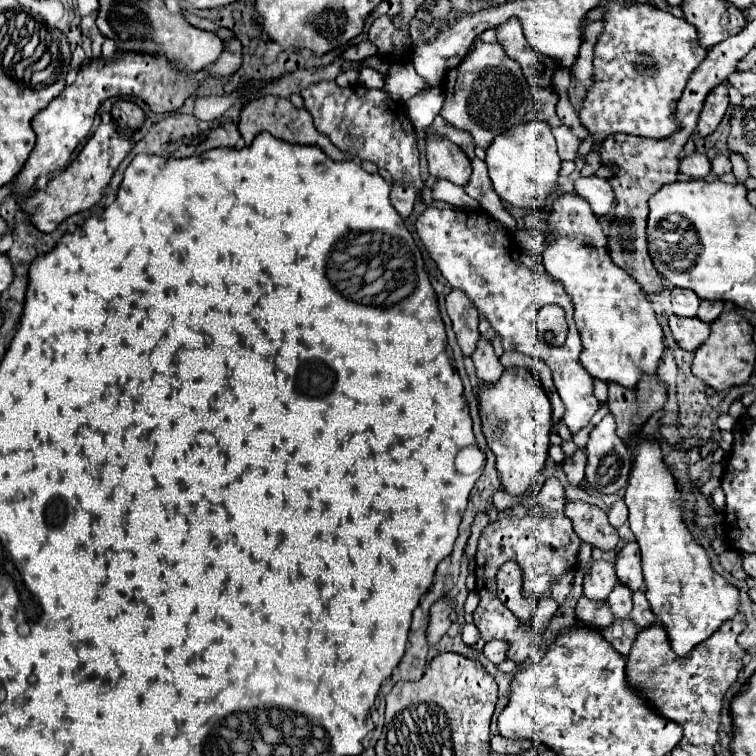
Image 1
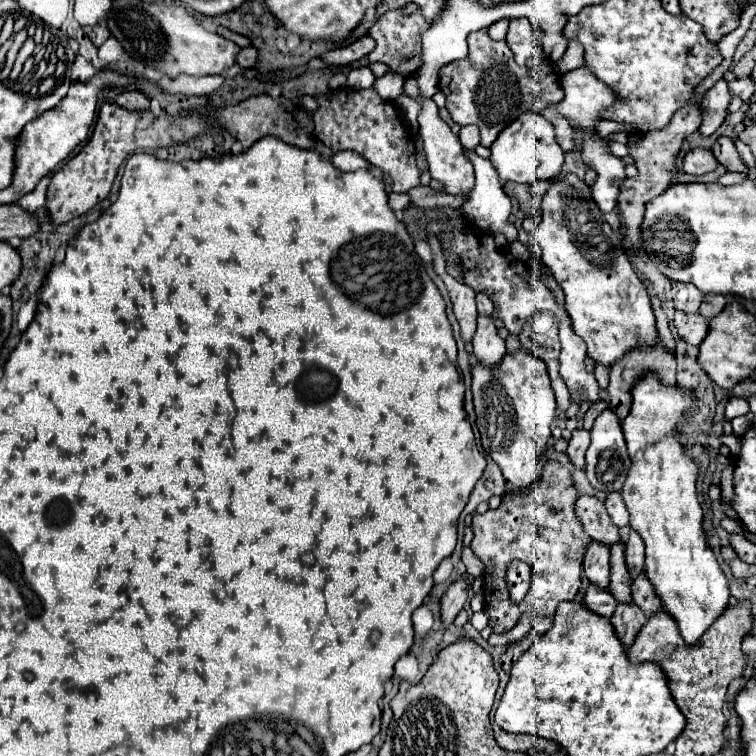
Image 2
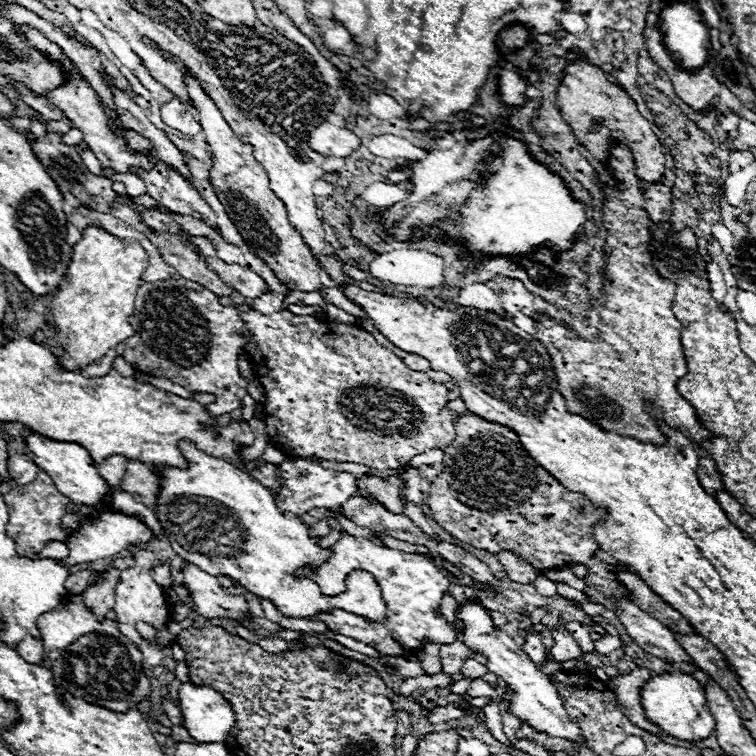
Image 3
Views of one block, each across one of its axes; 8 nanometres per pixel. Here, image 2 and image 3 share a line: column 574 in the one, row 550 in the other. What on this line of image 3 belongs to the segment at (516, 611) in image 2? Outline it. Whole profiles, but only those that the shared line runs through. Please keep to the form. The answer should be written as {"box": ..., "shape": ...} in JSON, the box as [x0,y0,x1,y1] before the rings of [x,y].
{"box":[428,412,606,572],"shape":[[[472,412],[458,414],[456,440],[452,440],[452,444],[444,450],[444,472],[448,484],[460,492],[460,496],[452,496],[450,502],[444,502],[444,498],[440,500],[440,490],[430,490],[428,506],[432,510],[432,518],[450,536],[494,554],[500,550],[514,550],[538,572],[544,572],[548,568],[562,568],[570,562],[586,562],[598,550],[592,534],[592,524],[604,520],[606,510],[594,508],[584,494],[566,490],[552,474],[540,468],[536,460],[532,460],[522,448],[512,428],[482,420]]]}

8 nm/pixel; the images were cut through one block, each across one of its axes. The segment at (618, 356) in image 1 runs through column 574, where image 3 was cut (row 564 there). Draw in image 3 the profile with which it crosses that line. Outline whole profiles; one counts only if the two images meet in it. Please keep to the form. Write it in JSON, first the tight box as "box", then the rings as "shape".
{"box":[156,440,386,622],"shape":[[[182,440],[180,452],[184,452],[184,458],[188,460],[188,468],[160,468],[162,474],[162,490],[158,496],[158,508],[156,516],[162,524],[162,530],[166,532],[174,552],[202,568],[204,572],[210,572],[212,576],[228,576],[236,584],[244,586],[248,592],[252,592],[258,598],[270,600],[280,614],[288,618],[310,618],[320,612],[328,610],[346,610],[358,616],[364,616],[368,622],[384,622],[386,620],[386,604],[380,592],[380,586],[376,584],[374,576],[364,570],[352,570],[346,576],[346,592],[340,596],[324,596],[320,592],[320,586],[316,580],[304,576],[298,578],[294,572],[302,566],[320,566],[332,556],[332,548],[320,548],[320,538],[310,536],[310,526],[306,526],[296,514],[292,512],[280,512],[274,496],[268,488],[264,488],[256,478],[252,478],[248,472],[242,472],[230,462],[224,462],[220,458],[214,458],[210,454],[204,454],[198,450],[190,440]]]}

